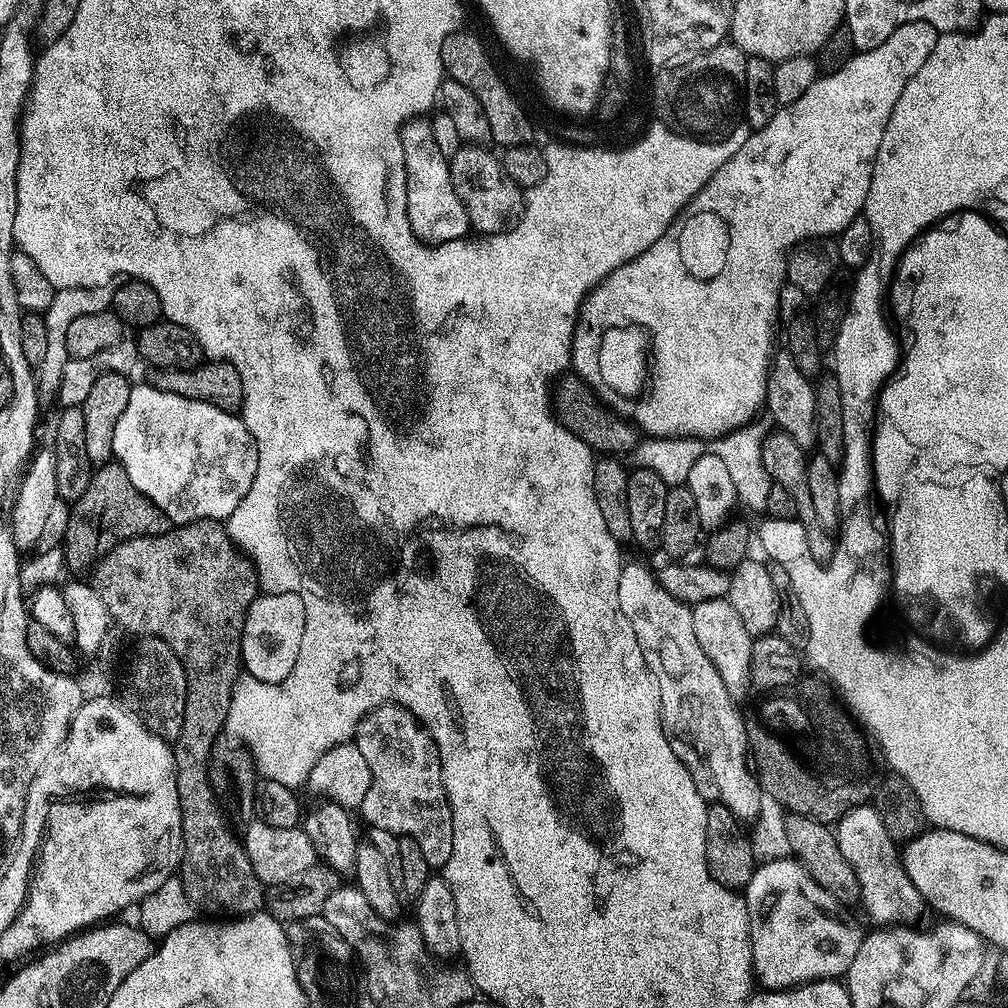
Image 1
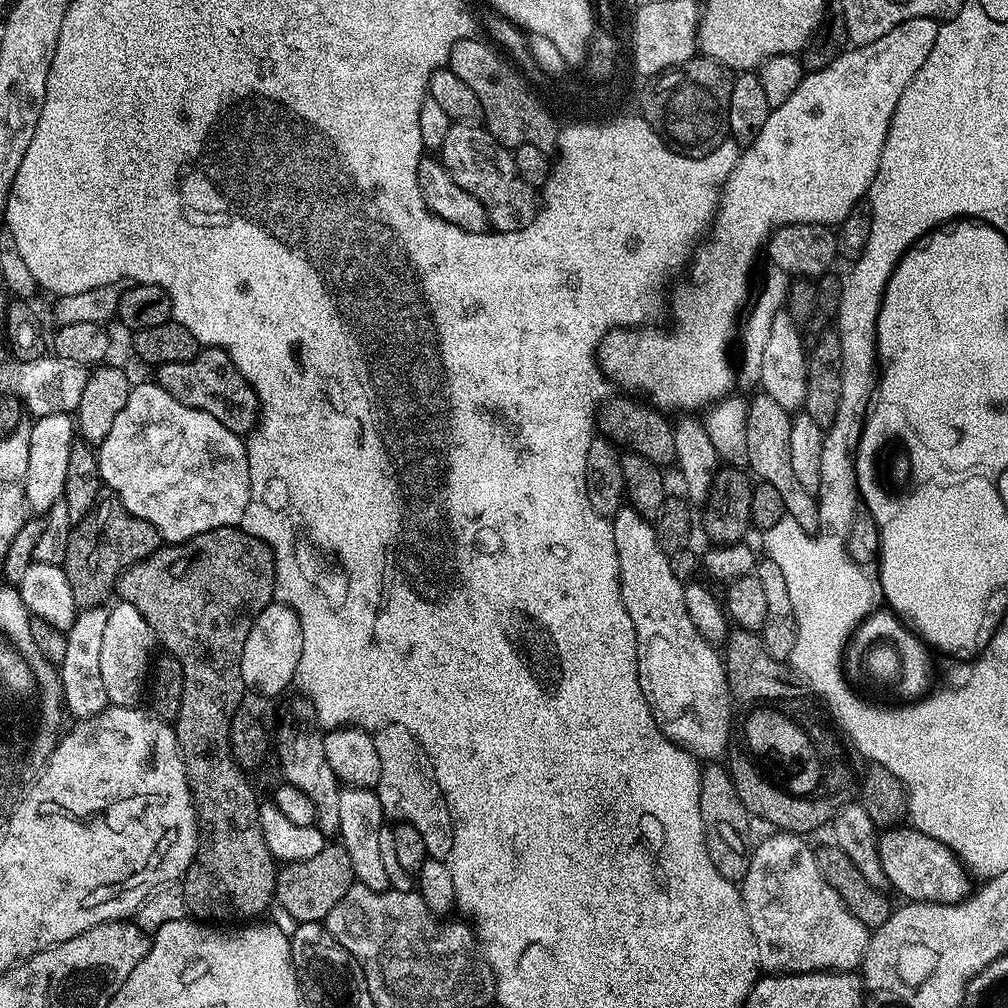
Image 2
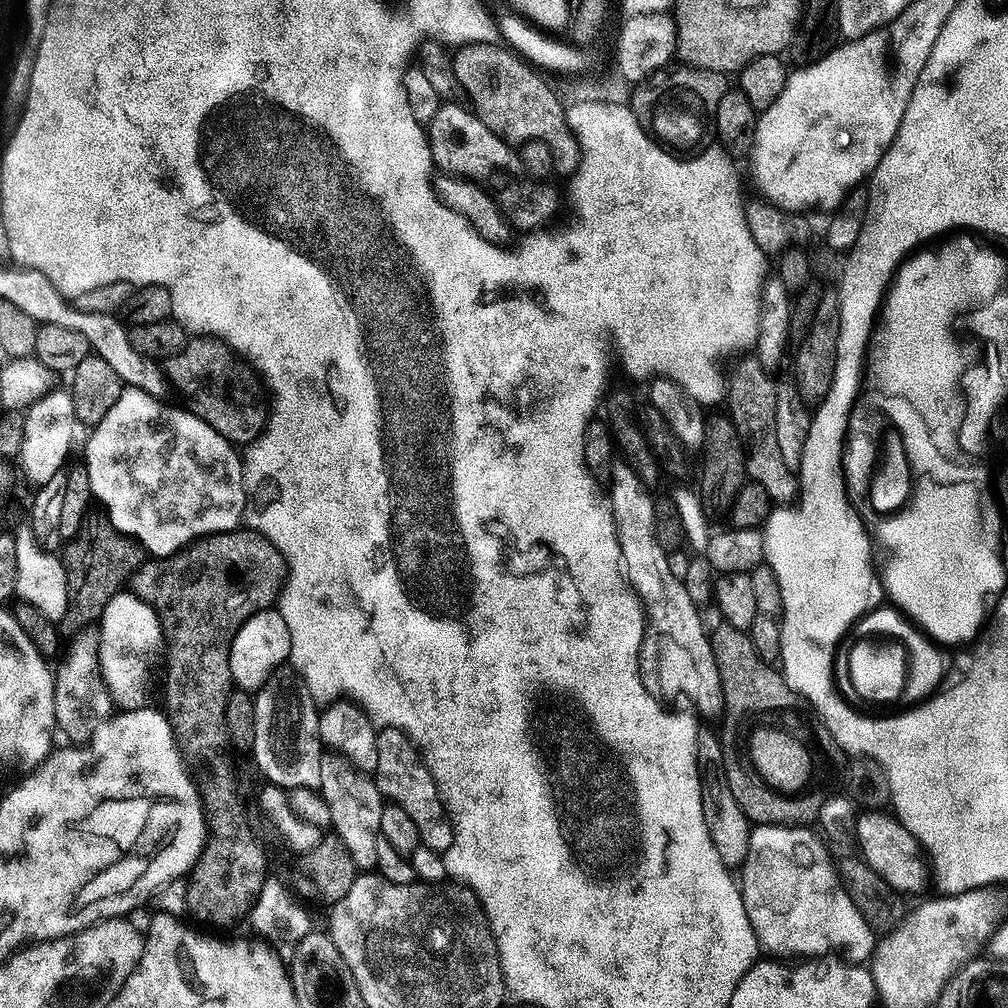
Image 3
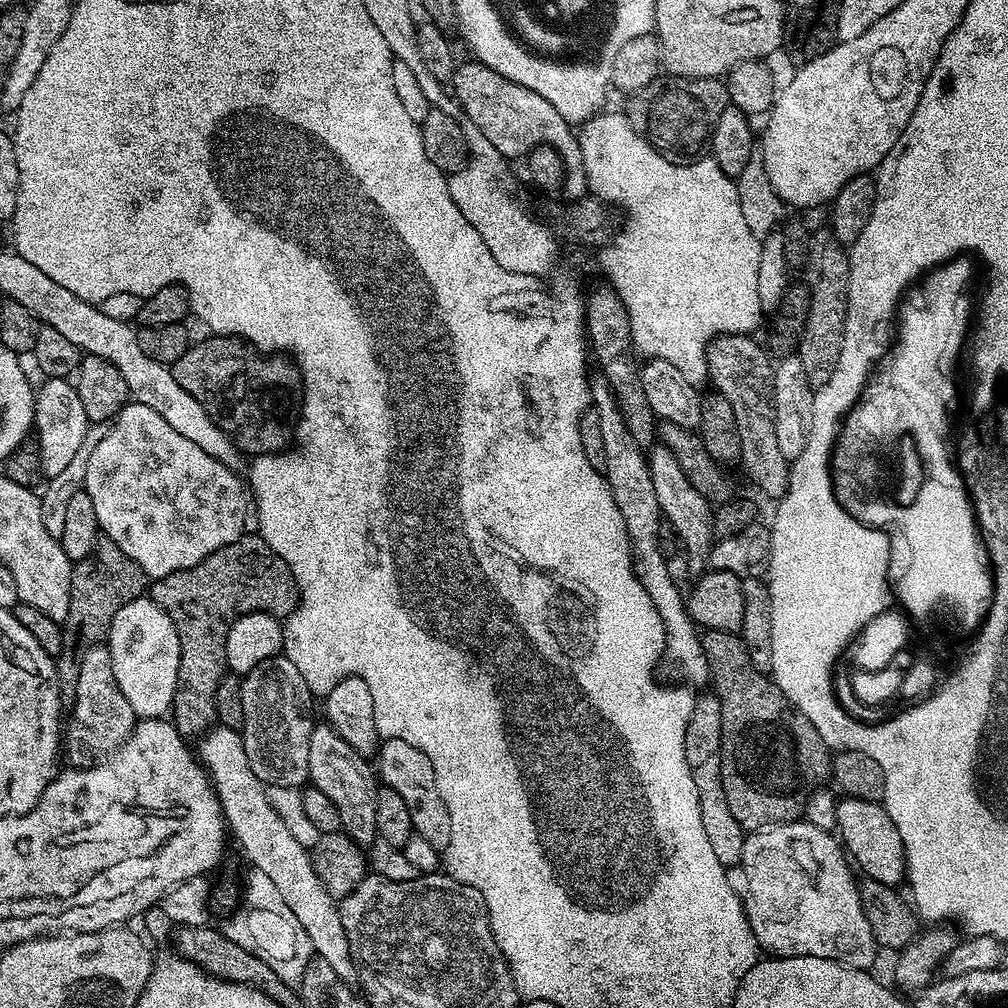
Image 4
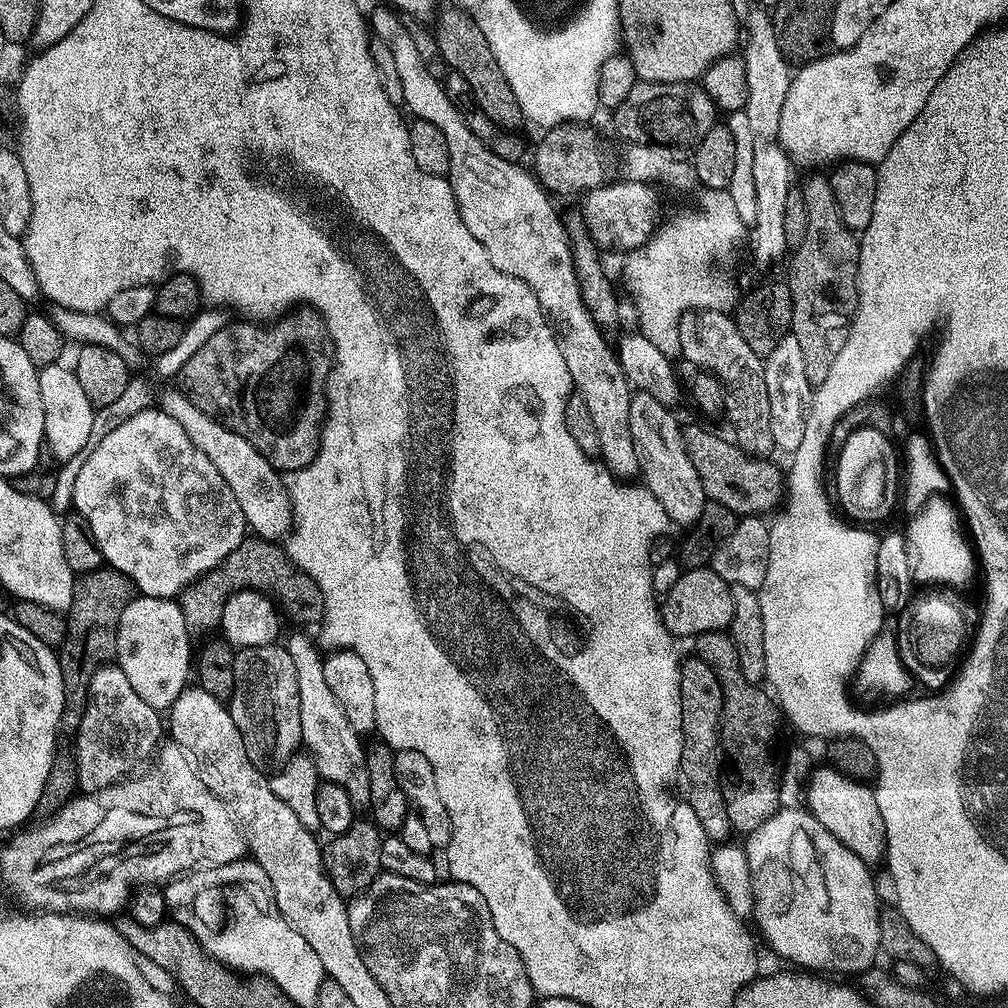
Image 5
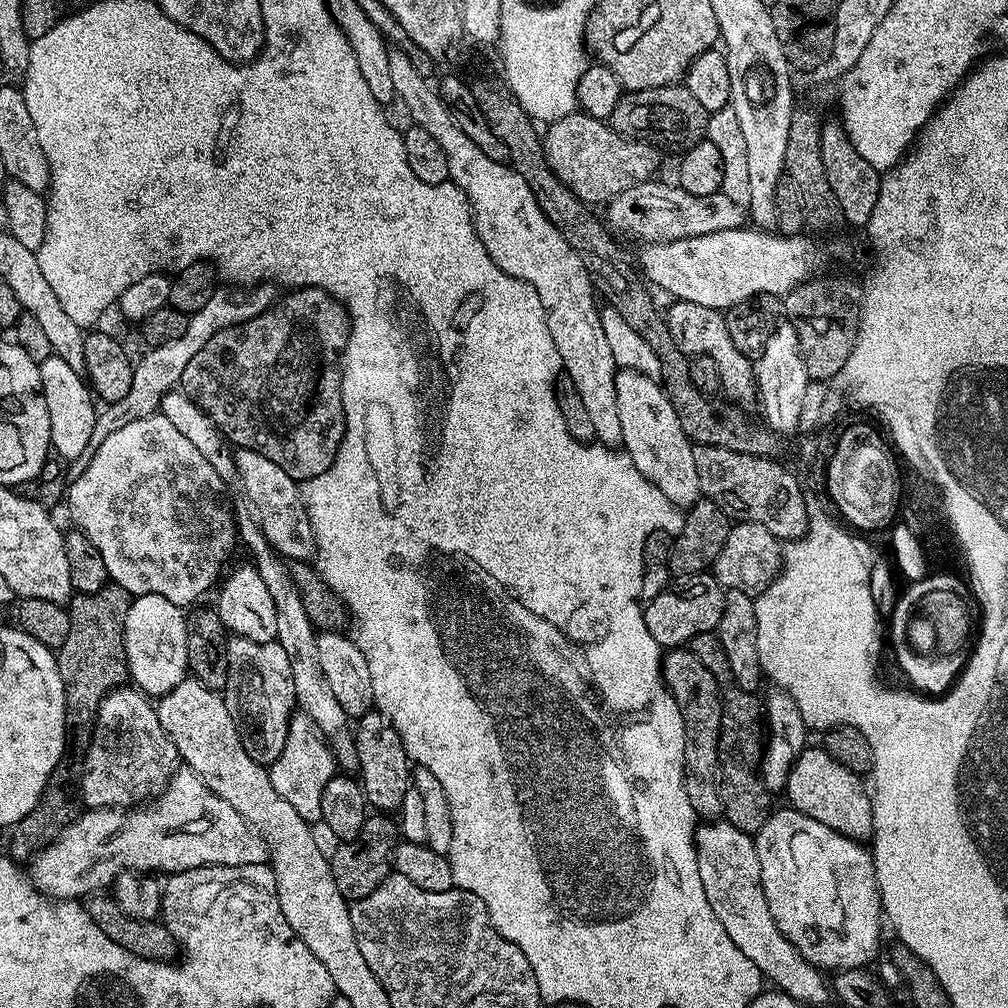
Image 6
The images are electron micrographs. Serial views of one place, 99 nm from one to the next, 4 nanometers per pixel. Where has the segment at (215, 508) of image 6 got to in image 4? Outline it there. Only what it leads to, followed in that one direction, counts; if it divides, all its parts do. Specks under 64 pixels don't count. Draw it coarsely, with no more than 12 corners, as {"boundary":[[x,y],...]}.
{"boundary":[[129,402],[82,488],[149,578],[245,535],[245,481]]}

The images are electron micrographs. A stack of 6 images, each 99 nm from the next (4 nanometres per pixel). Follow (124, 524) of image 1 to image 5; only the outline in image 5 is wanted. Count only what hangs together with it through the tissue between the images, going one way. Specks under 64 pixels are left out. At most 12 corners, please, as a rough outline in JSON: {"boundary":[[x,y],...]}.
{"boundary":[[101,566],[74,586],[58,649],[62,718],[36,812],[78,792],[90,678],[116,655],[134,585]]}

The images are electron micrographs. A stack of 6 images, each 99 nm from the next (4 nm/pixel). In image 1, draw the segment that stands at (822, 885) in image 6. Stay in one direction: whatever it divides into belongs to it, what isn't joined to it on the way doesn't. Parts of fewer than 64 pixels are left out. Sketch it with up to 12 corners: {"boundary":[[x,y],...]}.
{"boundary":[[796,858],[743,893],[764,990],[843,977],[865,929]]}

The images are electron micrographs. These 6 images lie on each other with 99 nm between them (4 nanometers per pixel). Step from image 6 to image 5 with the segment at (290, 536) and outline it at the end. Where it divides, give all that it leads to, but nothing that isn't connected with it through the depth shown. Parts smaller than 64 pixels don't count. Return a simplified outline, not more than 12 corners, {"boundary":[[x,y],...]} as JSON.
{"boundary":[[179,387],[158,401],[214,462],[244,523],[280,542],[292,528],[281,473]]}

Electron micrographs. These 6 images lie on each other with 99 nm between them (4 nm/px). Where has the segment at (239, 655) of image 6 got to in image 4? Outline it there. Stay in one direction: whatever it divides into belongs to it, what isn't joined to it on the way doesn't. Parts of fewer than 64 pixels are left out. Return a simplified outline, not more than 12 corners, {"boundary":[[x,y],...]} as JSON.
{"boundary":[[288,656],[243,673],[242,735],[268,786],[308,780],[314,697]]}

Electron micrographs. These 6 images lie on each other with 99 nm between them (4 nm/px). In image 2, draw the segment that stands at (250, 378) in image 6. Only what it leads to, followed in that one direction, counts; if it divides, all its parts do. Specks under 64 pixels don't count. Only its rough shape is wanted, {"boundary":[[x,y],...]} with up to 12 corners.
{"boundary":[[224,349],[161,364],[182,406],[251,433],[258,398]]}

